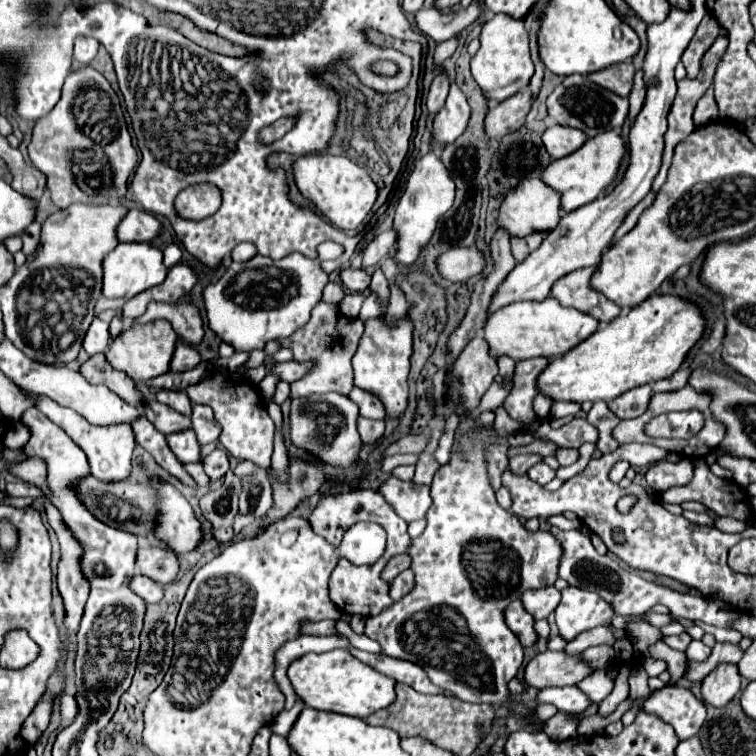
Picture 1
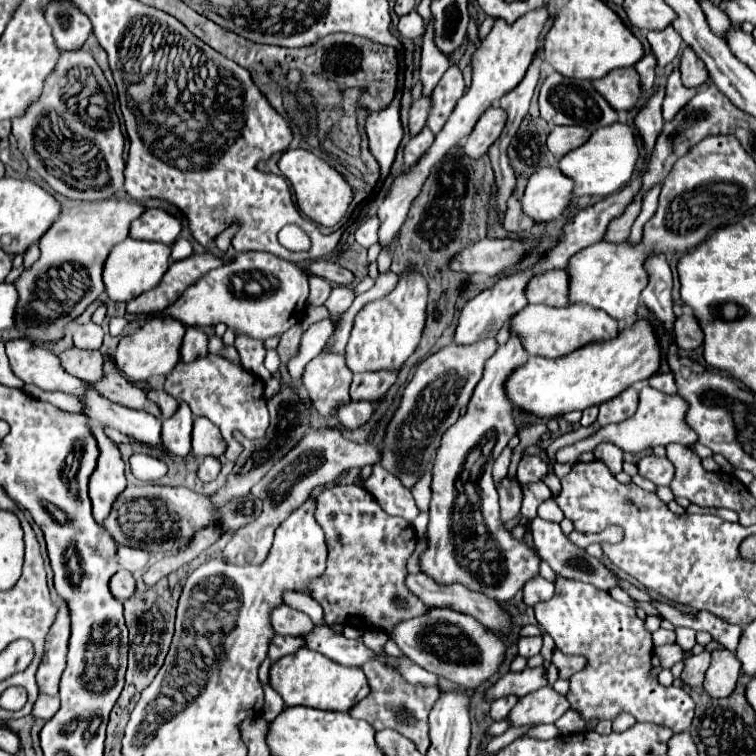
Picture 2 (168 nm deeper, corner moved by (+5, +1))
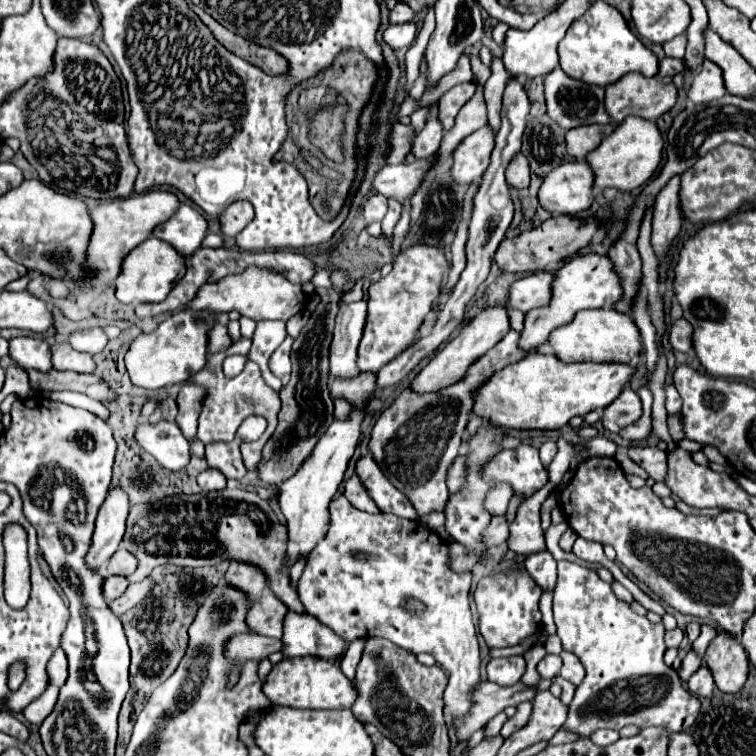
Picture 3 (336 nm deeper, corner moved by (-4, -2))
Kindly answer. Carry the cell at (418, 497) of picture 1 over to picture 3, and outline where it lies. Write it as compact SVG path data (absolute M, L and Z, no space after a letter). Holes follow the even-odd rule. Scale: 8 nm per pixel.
M371 454L359 458L357 474L361 476L361 482L365 484L365 488L369 488L369 494L373 496L381 512L391 512L407 520L419 520L417 518L419 514L411 504L411 500L387 480L387 476L381 472L381 468L377 466Z

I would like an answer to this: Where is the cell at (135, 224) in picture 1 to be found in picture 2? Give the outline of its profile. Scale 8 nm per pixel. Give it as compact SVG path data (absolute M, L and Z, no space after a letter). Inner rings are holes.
M146 209L142 217L138 217L132 223L130 237L174 245L180 231L182 231L182 223L178 217L166 213L164 209Z

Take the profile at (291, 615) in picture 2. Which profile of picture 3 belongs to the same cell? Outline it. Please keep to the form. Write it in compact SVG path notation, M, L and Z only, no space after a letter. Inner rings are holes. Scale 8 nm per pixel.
M267 588L263 596L251 606L247 624L249 628L255 628L257 634L269 636L269 638L281 638L283 636L283 618L289 612L289 608Z

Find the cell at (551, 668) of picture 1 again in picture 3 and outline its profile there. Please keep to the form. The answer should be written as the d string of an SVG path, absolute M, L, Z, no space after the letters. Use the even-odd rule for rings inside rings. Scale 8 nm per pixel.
M483 682L477 690L477 704L473 704L469 720L461 724L461 742L467 740L475 730L485 726L495 714L503 712L507 706L515 706L525 700L529 702L537 692L537 686L525 686L523 682L517 682L513 686L497 686L493 682Z

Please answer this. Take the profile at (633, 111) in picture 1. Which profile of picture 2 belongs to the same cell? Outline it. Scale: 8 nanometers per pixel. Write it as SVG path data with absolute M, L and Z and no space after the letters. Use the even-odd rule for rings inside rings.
M644 55L642 61L636 63L636 71L640 73L644 97L648 97L652 85L654 85L654 75L656 75L656 57L654 55Z

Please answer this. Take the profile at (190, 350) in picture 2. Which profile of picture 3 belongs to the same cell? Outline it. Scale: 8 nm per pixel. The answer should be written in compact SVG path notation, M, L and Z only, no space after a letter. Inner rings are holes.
M215 324L207 336L207 352L215 354L215 352L221 352L229 346L231 346L231 340L227 336L227 328L223 324Z

